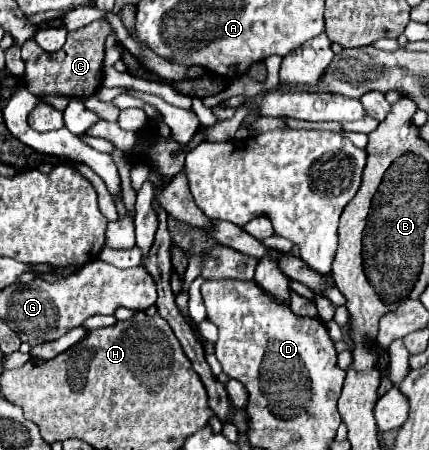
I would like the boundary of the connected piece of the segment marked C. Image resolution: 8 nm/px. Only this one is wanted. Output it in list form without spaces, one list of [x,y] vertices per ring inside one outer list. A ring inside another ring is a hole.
[[[95,20],[75,32],[67,34],[67,42],[59,52],[43,52],[35,42],[25,42],[21,48],[25,62],[25,86],[35,96],[63,94],[67,98],[89,98],[101,88],[103,74],[103,52],[105,38],[109,36],[111,26],[107,20]]]

